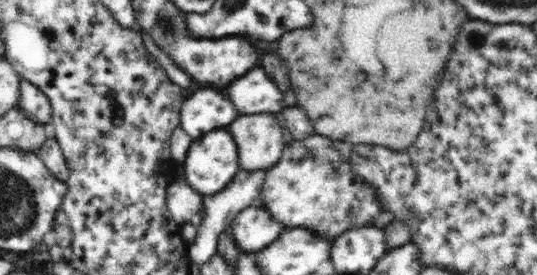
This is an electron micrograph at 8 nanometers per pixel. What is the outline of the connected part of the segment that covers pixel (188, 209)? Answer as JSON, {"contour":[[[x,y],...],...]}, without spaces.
{"contour":[[[184,175],[168,186],[166,205],[177,224],[184,225],[190,222],[192,215],[201,210],[201,204],[202,195],[188,184]]]}

